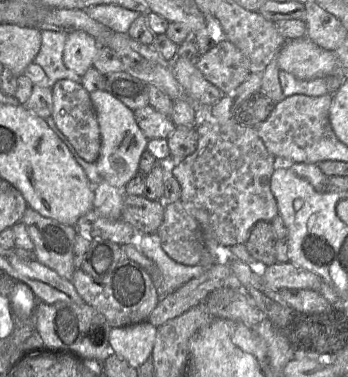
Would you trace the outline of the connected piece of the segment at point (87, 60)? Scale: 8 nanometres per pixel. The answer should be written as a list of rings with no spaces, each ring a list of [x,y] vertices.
[[[86,32],[69,33],[63,52],[65,66],[82,77],[89,68],[93,67],[99,46],[97,41]]]

